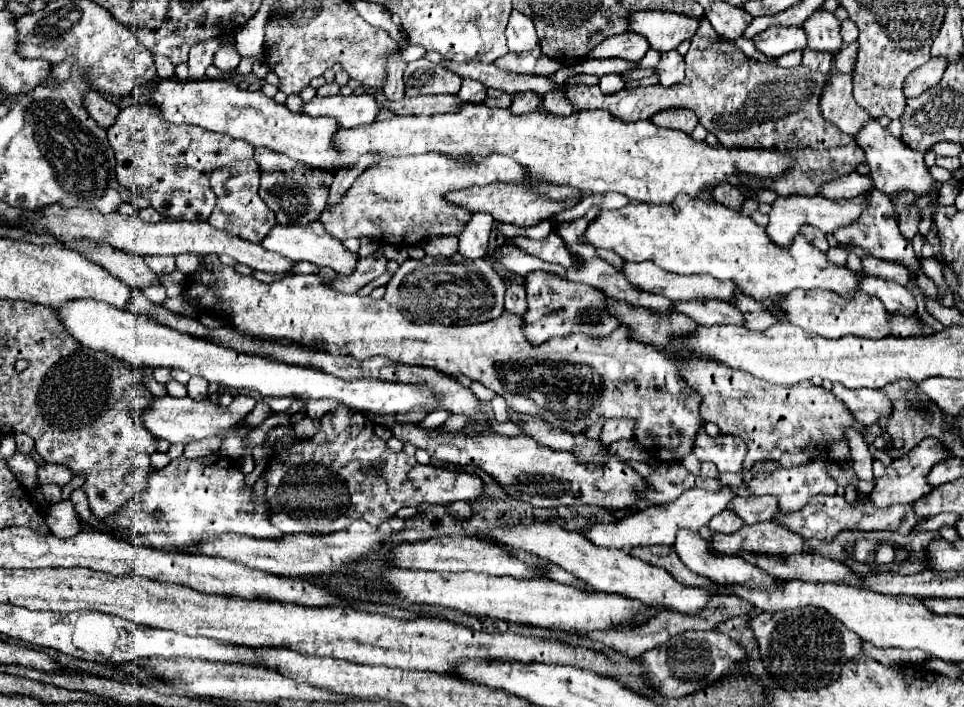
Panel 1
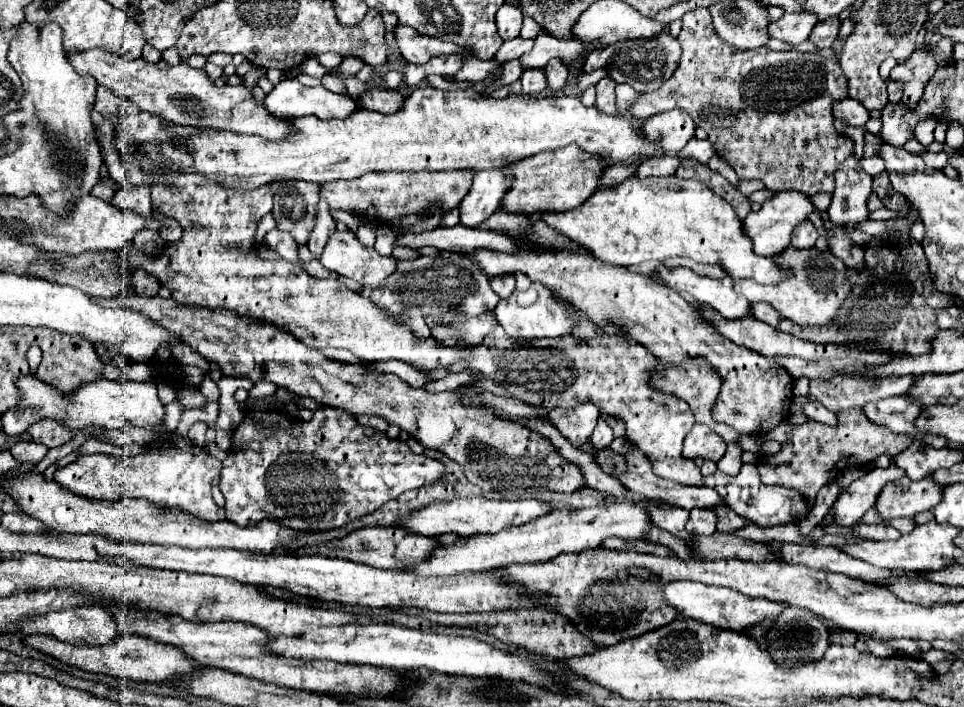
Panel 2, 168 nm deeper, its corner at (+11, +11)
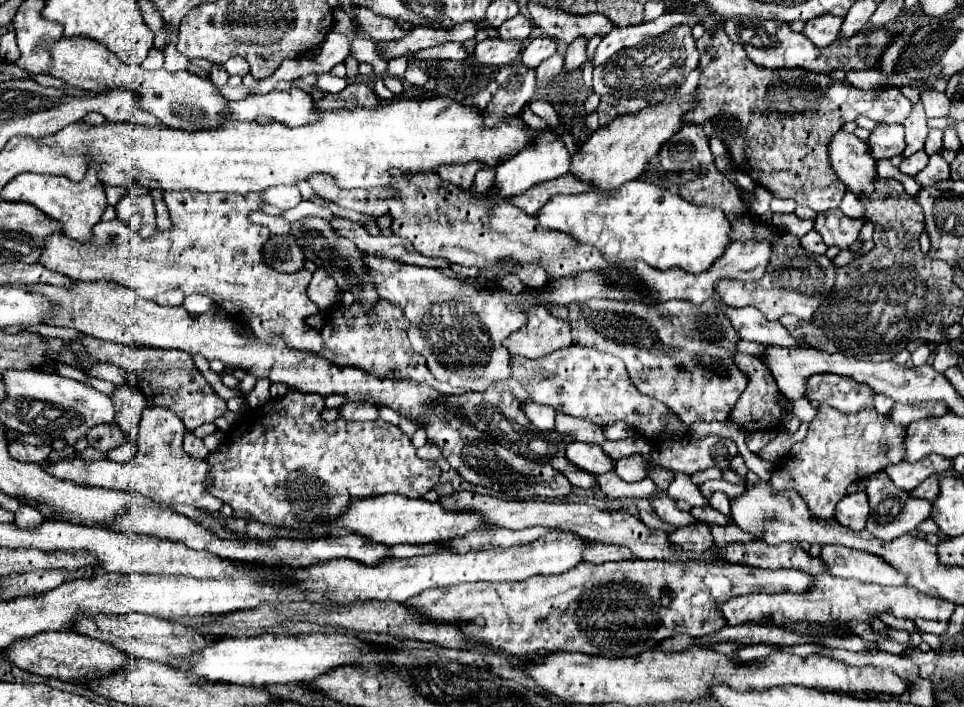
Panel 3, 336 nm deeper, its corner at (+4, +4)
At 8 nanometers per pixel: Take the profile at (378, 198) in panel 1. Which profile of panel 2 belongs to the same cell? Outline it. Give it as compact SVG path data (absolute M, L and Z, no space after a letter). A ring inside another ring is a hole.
M367 172L357 180L337 180L321 186L321 196L331 210L355 212L367 220L395 222L411 214L421 214L439 206L449 212L459 206L465 192L469 192L475 172Z

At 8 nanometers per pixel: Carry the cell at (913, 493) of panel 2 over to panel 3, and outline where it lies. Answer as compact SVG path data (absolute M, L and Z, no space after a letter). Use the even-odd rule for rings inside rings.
M884 471L864 479L862 489L866 491L868 501L870 501L870 513L868 513L866 529L880 541L888 543L888 541L912 531L912 529L916 529L922 521L926 521L930 517L932 503L924 501L924 499L912 499L910 495L906 495L906 491L900 491Z

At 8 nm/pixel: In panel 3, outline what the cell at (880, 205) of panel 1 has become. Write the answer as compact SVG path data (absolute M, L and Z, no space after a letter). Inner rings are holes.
M838 131L836 135L832 135L832 143L828 143L828 149L830 163L846 189L854 191L854 195L858 197L872 195L876 161L870 157L868 145L854 133Z

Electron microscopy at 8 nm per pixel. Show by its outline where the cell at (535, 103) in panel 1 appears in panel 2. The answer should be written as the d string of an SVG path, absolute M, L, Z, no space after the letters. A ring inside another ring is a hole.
M533 68L533 70L527 70L523 76L521 76L521 86L523 86L523 92L533 96L533 94L539 94L543 92L547 86L545 86L545 74L541 68Z

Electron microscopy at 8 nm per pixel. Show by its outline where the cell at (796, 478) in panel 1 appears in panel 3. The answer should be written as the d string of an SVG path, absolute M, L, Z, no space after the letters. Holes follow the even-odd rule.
M820 405L814 421L808 425L808 435L804 441L796 443L784 459L776 463L770 483L776 491L798 491L808 503L812 515L820 519L832 519L836 503L846 495L846 489L852 483L902 461L904 431L906 429L902 425L892 423L874 407L866 407L856 415L844 415L832 407ZM882 443L890 447L888 453L880 451Z

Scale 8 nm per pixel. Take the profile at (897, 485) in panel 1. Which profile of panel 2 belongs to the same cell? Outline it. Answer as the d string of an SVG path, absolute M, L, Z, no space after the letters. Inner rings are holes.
M893 462L887 468L873 468L849 486L849 494L839 494L835 502L835 522L841 526L853 526L859 518L877 502L877 492L887 482L903 478L905 474Z

